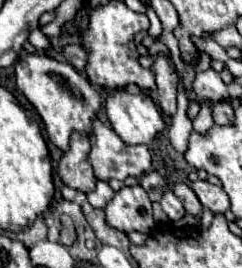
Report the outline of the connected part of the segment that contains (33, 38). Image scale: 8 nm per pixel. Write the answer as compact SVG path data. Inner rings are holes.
M36 28L32 30L29 34L29 42L36 48L36 49L48 49L51 47L51 44L45 34Z

